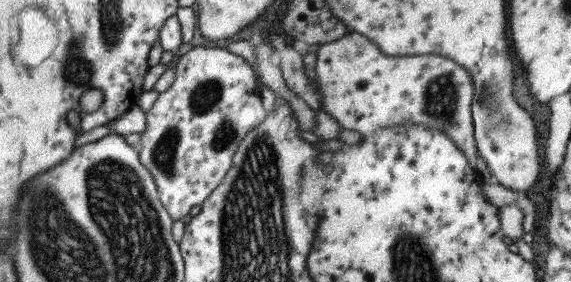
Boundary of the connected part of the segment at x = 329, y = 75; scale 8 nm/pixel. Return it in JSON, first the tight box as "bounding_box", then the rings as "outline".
{"bounding_box":[315,31,475,171],"outline":[[[351,31],[335,41],[321,44],[317,51],[315,63],[315,82],[322,96],[323,111],[334,118],[339,127],[355,131],[363,136],[375,136],[379,131],[392,126],[422,126],[431,132],[443,133],[457,145],[465,155],[471,170],[475,171],[475,142],[470,103],[473,85],[469,73],[437,54],[412,56],[385,55],[375,42]]]}

